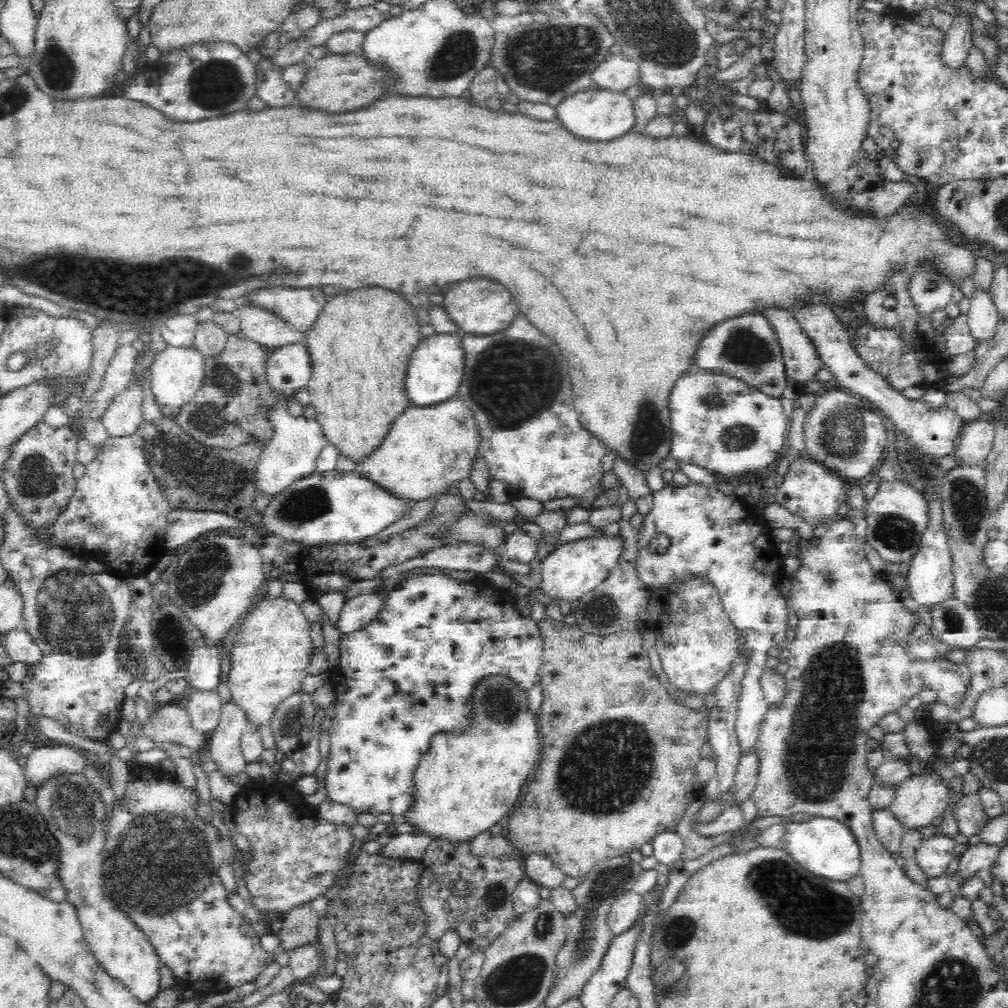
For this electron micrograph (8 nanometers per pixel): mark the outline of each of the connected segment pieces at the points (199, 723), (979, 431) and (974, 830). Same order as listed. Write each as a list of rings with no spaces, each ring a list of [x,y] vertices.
[[[188,690],[186,695],[185,709],[193,728],[210,734],[219,724],[222,699],[217,692]]]
[[[988,416],[965,423],[959,438],[959,456],[968,465],[984,461],[992,450],[994,428]]]
[[[964,795],[954,809],[958,832],[969,838],[974,834],[979,834],[980,829],[988,817],[983,811],[980,797],[976,795]]]

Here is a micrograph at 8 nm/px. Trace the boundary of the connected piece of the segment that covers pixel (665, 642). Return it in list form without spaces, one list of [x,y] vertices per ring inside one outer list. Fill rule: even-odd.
[[[686,572],[679,577],[670,577],[660,583],[657,588],[649,588],[645,607],[650,629],[655,633],[656,654],[660,658],[669,682],[684,692],[703,695],[712,692],[714,685],[726,676],[732,661],[736,658],[739,642],[738,631],[726,614],[716,585],[710,581],[710,577],[694,572]]]

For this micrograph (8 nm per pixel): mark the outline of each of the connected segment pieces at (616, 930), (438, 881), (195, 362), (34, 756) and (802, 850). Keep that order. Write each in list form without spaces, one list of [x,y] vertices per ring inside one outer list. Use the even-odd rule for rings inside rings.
[[[635,891],[621,894],[608,910],[607,922],[612,935],[626,932],[638,916],[644,905],[644,898]]]
[[[489,828],[466,840],[451,841],[448,837],[431,839],[426,852],[420,859],[422,867],[422,882],[418,886],[418,893],[423,898],[423,906],[428,915],[429,934],[431,938],[440,939],[448,930],[458,932],[460,943],[472,951],[486,953],[490,946],[498,941],[504,932],[519,917],[513,912],[513,892],[526,877],[524,860],[518,851],[502,834],[492,834]],[[463,883],[463,889],[458,891],[456,884]]]
[[[167,345],[162,351],[155,353],[151,367],[151,390],[154,393],[157,404],[181,407],[186,404],[205,379],[206,360],[202,353],[192,345]]]
[[[35,746],[34,750],[27,756],[23,771],[29,786],[40,790],[46,782],[60,778],[80,774],[84,768],[85,753],[76,752],[76,749],[62,748],[40,748]]]
[[[814,816],[805,822],[800,818],[793,819],[786,826],[782,846],[800,866],[816,876],[847,883],[854,876],[860,875],[861,854],[858,841],[850,827],[842,821],[824,816]]]

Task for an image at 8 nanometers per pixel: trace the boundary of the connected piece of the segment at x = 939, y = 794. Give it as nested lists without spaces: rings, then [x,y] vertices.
[[[934,771],[908,778],[897,785],[894,800],[890,809],[896,819],[902,821],[905,827],[924,827],[930,824],[935,817],[942,816],[948,804],[949,784]]]

